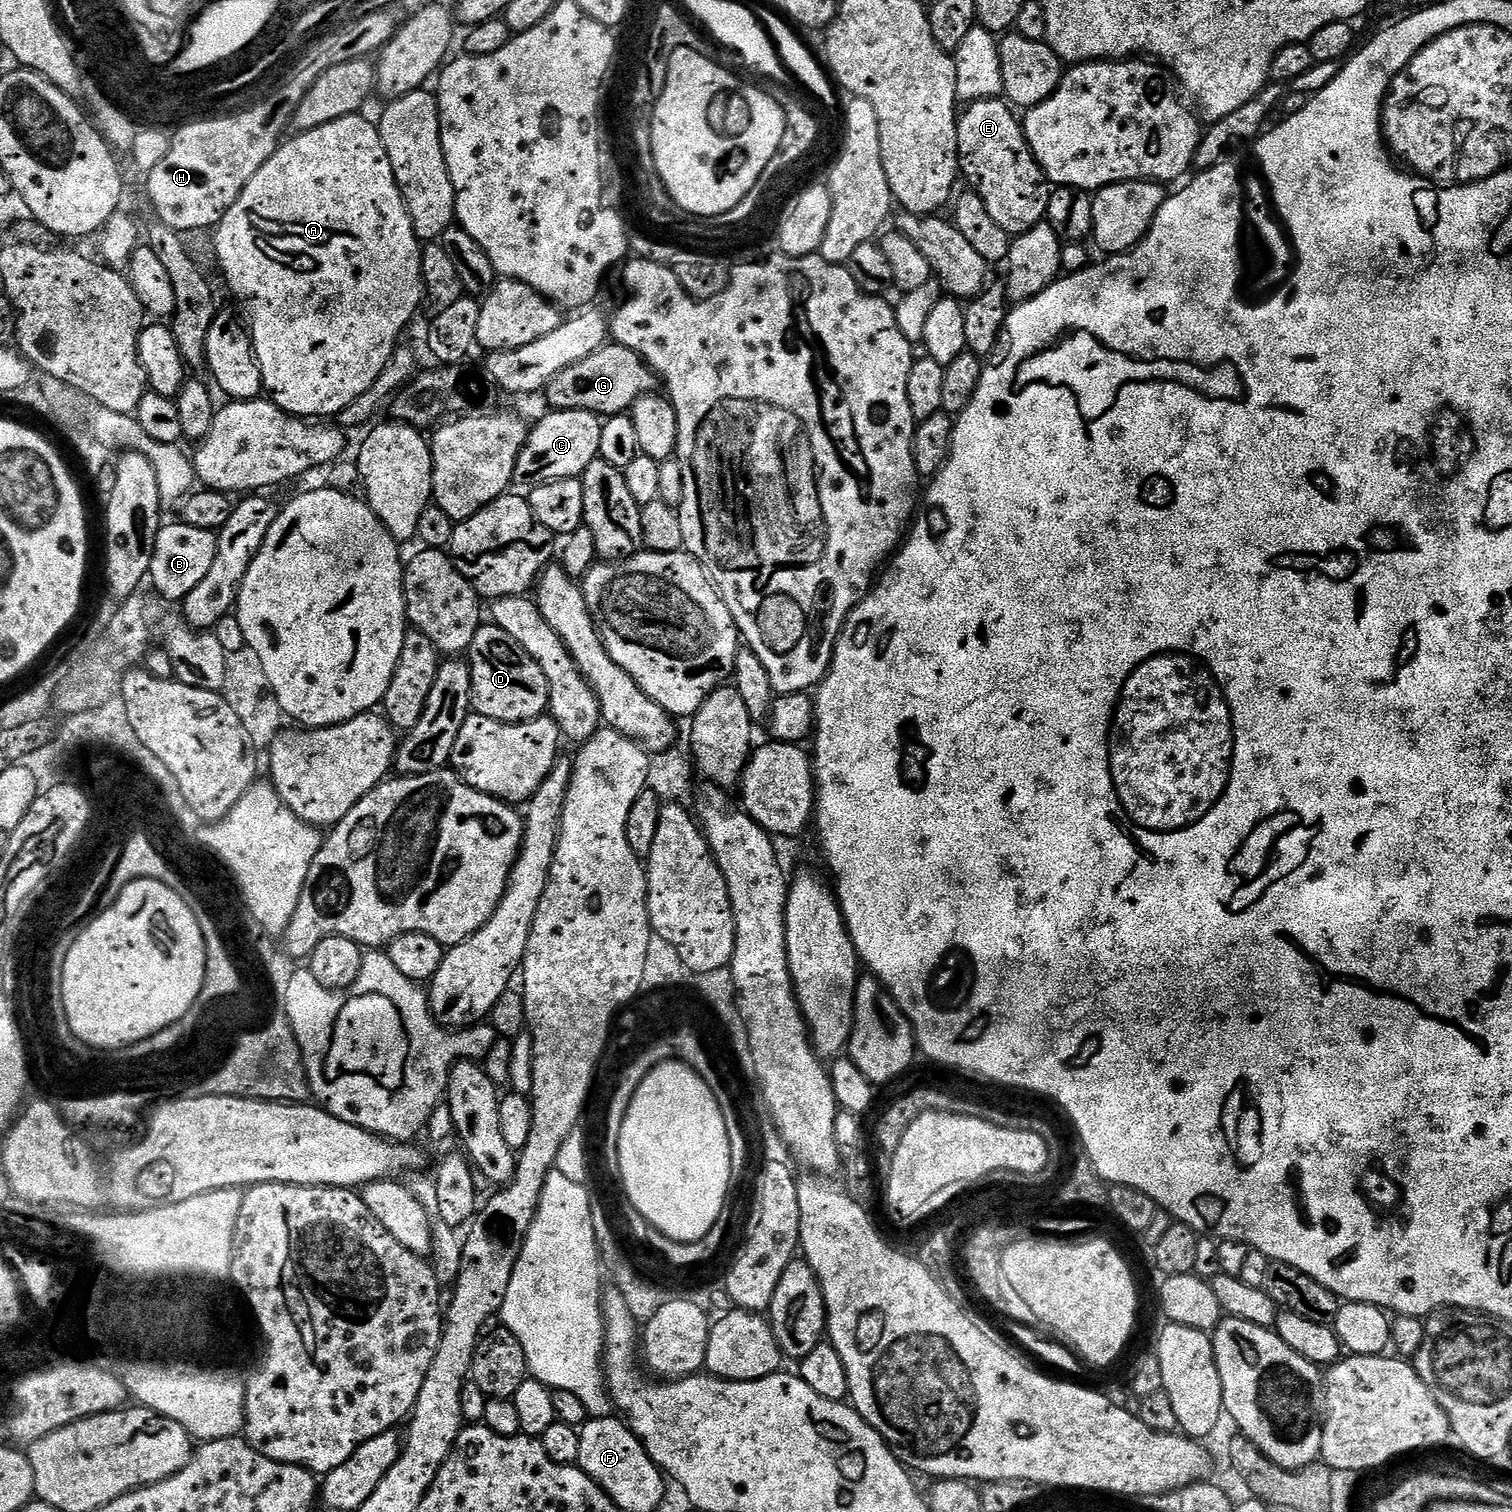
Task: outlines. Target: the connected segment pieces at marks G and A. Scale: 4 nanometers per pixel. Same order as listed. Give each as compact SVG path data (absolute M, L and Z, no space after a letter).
M609 342L590 354L590 358L582 358L582 362L574 362L574 366L566 366L566 370L554 374L542 396L548 399L547 407L557 412L581 408L607 418L627 413L642 397L653 395L656 384L658 388L656 373L641 356L626 346Z
M360 114L343 116L334 122L326 122L326 126L300 132L293 140L285 139L276 153L264 163L262 170L258 170L258 174L254 174L254 178L246 182L238 202L234 202L230 210L226 210L226 214L214 229L216 260L220 263L220 272L224 275L229 290L244 303L244 308L248 311L246 320L250 325L252 349L256 351L256 361L264 379L263 391L273 404L291 416L339 417L340 411L350 406L350 402L354 402L358 394L366 394L366 390L374 386L378 374L382 374L386 362L390 362L393 352L401 343L400 335L403 334L404 327L415 318L416 311L422 308L424 296L424 280L420 277L422 241L416 237L408 207L394 178L394 166L390 166L386 146L380 137L380 129L373 121L371 124L362 117Z

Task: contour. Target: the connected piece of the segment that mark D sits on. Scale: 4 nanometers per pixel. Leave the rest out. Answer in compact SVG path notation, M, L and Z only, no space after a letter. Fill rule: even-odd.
M481 623L478 634L474 634L474 642L468 647L466 659L472 675L475 715L494 718L503 724L525 724L548 712L548 683L542 666L497 624Z

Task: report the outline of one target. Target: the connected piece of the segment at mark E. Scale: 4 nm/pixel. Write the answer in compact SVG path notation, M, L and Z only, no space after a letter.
M1003 99L976 100L959 113L956 121L960 175L965 181L968 179L967 187L977 192L982 202L986 202L986 210L990 210L990 218L994 218L994 222L998 222L998 226L1002 226L1002 230L1006 230L1012 238L1028 232L1047 217L1048 203L1052 197L1052 188L1048 179L1044 177L1044 171L1038 166L1024 137L1021 117L1015 114L1017 115Z

